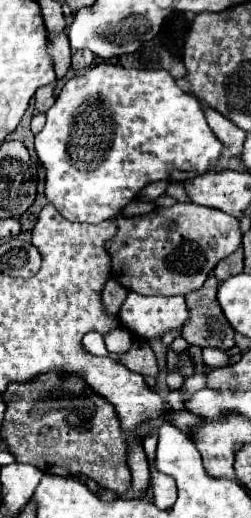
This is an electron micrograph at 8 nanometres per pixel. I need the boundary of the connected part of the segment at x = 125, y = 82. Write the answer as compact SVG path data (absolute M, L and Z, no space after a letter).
M99 63L85 75L73 77L65 83L55 105L47 111L43 131L35 137L35 149L47 171L45 197L49 203L69 221L101 223L115 219L149 183L161 179L185 181L207 173L217 163L223 145L209 129L201 103L185 93L169 71L125 69L121 65Z

